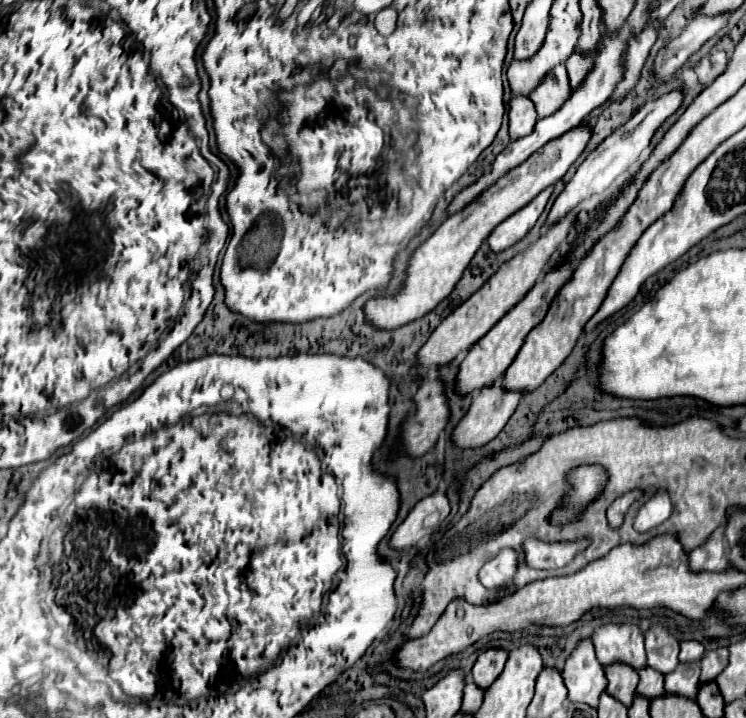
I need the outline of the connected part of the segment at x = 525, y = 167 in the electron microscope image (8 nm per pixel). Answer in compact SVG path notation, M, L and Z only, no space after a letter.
M588 124L564 132L562 136L544 144L544 148L534 152L520 166L512 168L502 178L498 178L490 188L486 188L478 198L466 204L460 212L448 216L438 226L438 230L412 254L406 286L394 298L368 300L368 304L364 306L366 320L370 324L376 324L378 328L398 328L400 324L406 324L412 318L424 316L428 308L436 308L454 290L464 268L468 266L468 262L480 248L480 244L488 238L488 234L510 214L524 208L544 188L554 186L574 164L574 160L582 154L590 136L592 136L592 126Z

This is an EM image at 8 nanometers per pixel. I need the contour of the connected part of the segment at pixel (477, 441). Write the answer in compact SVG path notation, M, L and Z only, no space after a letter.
M496 380L492 386L484 386L480 392L476 392L472 406L468 410L468 414L462 418L462 422L456 426L452 440L458 448L480 448L484 444L488 444L492 438L498 436L498 432L504 428L504 424L510 420L510 416L514 414L520 398L524 394L520 390L506 390L504 386L500 386L500 380Z

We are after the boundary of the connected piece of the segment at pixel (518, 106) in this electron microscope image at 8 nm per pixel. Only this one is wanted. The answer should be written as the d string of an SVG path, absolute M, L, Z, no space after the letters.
M512 96L510 102L510 140L520 140L534 130L536 110L530 98Z

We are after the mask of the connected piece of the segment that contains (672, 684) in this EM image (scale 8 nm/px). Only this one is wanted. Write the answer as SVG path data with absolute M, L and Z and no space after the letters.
M680 662L674 672L668 672L664 676L664 688L668 694L694 698L700 684L698 676L700 676L698 662Z

